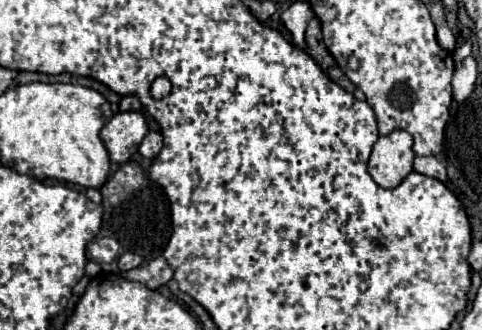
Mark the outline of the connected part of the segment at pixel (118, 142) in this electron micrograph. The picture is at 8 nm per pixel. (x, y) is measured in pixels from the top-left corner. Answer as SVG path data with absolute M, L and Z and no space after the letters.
M120 112L102 130L100 138L114 164L124 164L130 160L142 138L148 134L148 124L140 112Z

